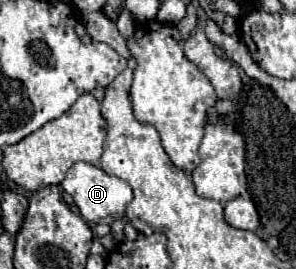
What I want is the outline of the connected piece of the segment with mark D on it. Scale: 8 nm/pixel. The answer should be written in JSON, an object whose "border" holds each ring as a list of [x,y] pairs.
{"border":[[[74,163],[62,181],[62,189],[72,195],[80,215],[88,223],[104,223],[112,225],[116,219],[122,219],[126,205],[132,201],[132,189],[126,181],[104,173],[100,167],[90,163]]]}

